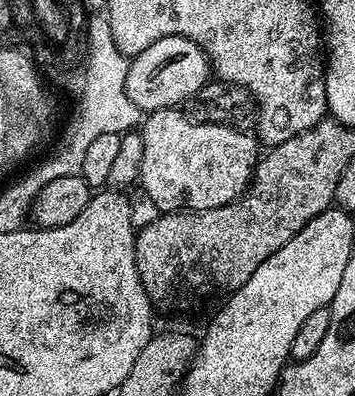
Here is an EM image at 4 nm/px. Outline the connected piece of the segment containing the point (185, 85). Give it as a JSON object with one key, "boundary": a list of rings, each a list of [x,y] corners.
{"boundary":[[[166,36],[154,40],[150,48],[129,61],[126,72],[126,96],[134,100],[141,112],[170,110],[179,107],[210,81],[210,67],[204,49],[182,36]]]}

